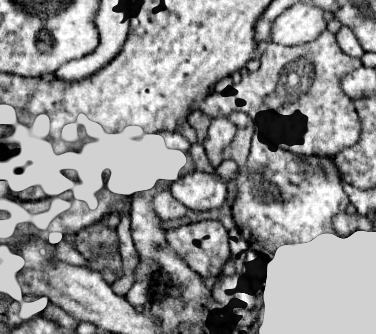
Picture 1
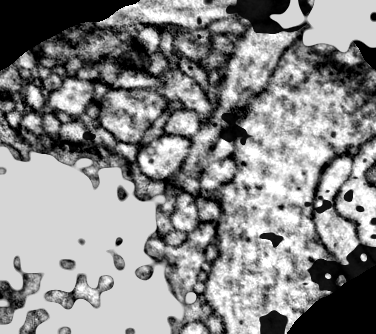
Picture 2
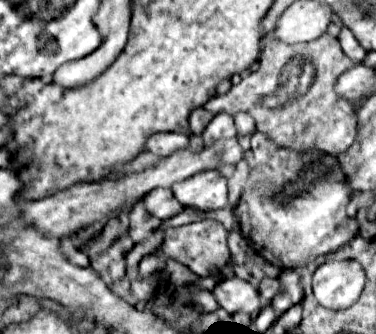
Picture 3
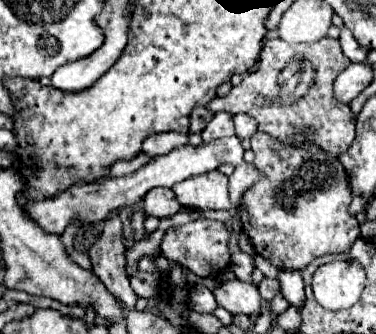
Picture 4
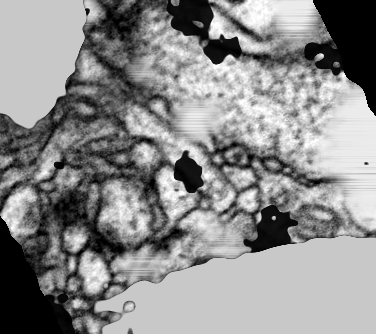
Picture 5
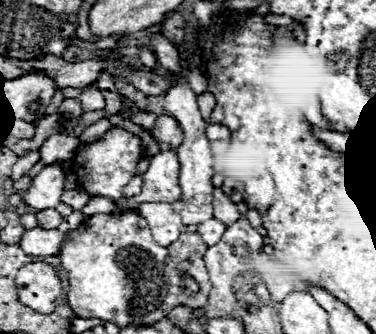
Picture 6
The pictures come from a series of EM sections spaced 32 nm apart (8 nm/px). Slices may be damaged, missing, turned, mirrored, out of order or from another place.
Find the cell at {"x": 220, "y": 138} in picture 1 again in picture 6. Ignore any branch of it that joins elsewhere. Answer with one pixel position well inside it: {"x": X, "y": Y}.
{"x": 223, "y": 210}

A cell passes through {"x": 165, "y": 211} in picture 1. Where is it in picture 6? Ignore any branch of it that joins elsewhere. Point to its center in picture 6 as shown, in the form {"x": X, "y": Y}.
{"x": 166, "y": 134}

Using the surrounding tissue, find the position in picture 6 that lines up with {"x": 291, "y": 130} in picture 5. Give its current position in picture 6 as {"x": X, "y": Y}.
{"x": 291, "y": 205}

